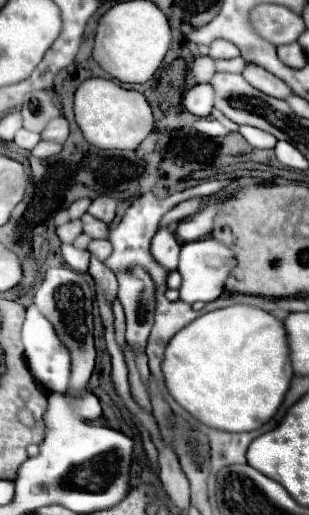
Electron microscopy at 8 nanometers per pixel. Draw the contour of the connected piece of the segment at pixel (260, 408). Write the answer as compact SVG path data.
M249 304L207 312L171 338L163 374L171 396L197 420L225 432L249 432L269 422L289 390L293 368L283 320Z

